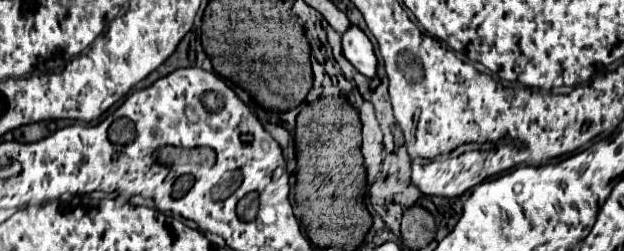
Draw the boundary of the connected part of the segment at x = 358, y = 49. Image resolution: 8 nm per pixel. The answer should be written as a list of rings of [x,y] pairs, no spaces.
[[[350,24],[346,34],[342,34],[342,48],[344,56],[360,74],[364,74],[366,78],[372,78],[376,74],[376,56],[372,42],[358,26]]]

